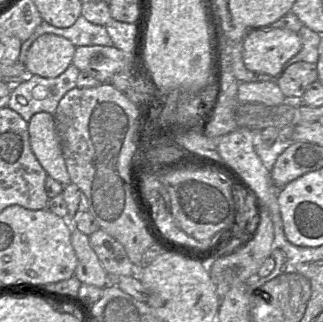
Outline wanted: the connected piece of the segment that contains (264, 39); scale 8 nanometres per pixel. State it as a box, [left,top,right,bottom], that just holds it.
[242,29,301,77]

